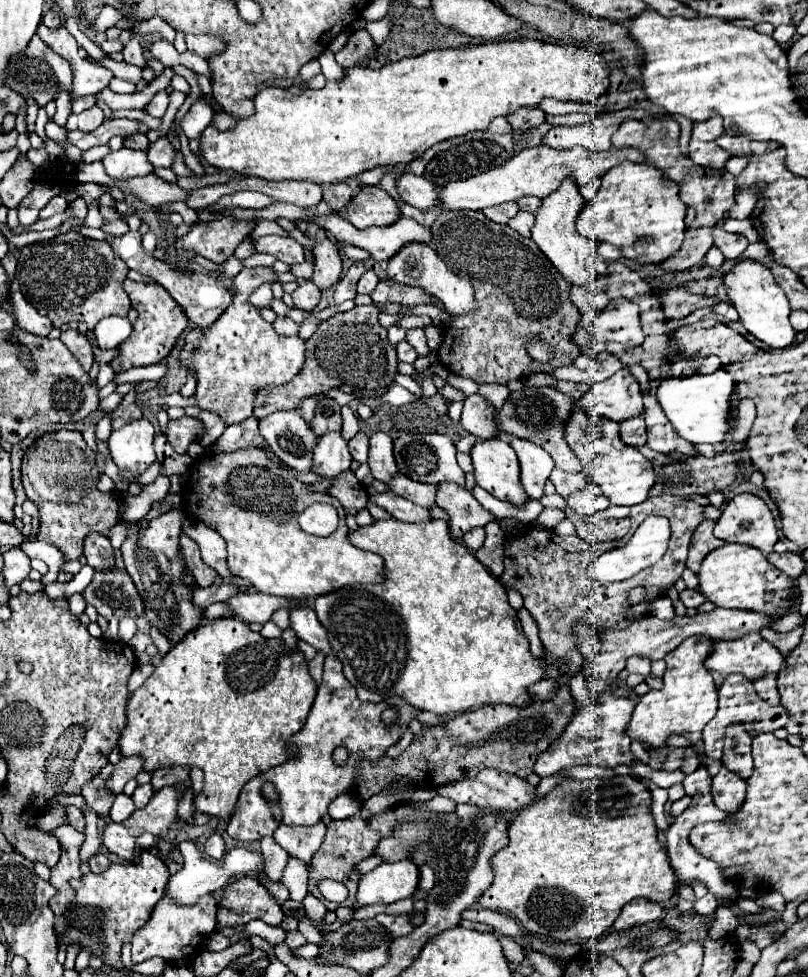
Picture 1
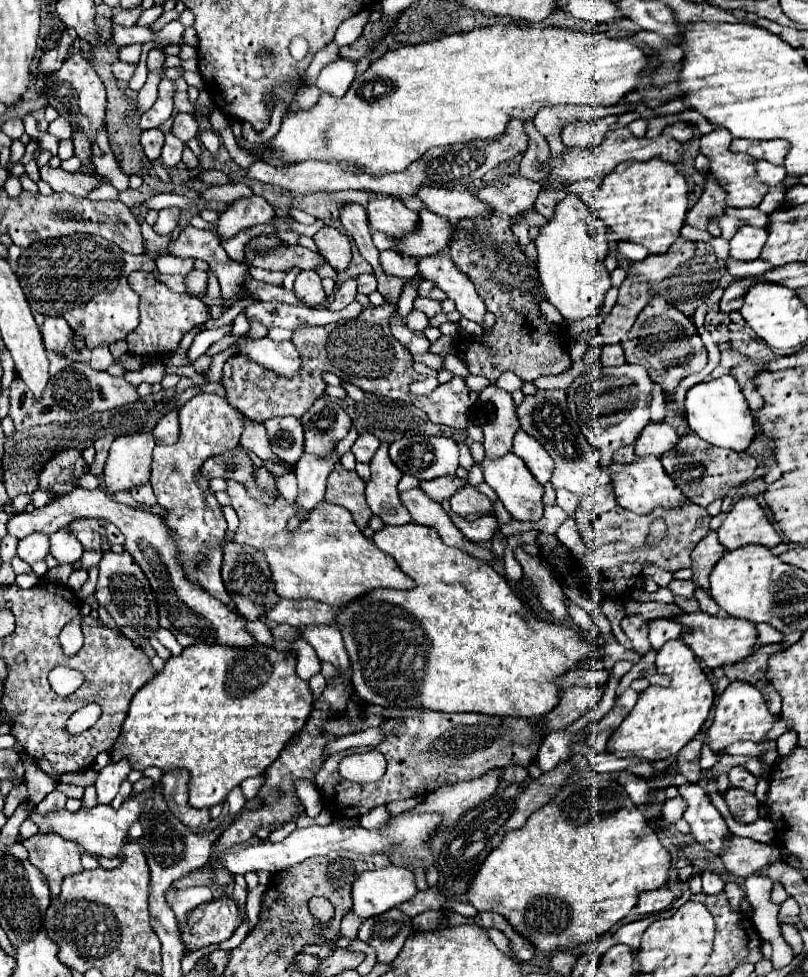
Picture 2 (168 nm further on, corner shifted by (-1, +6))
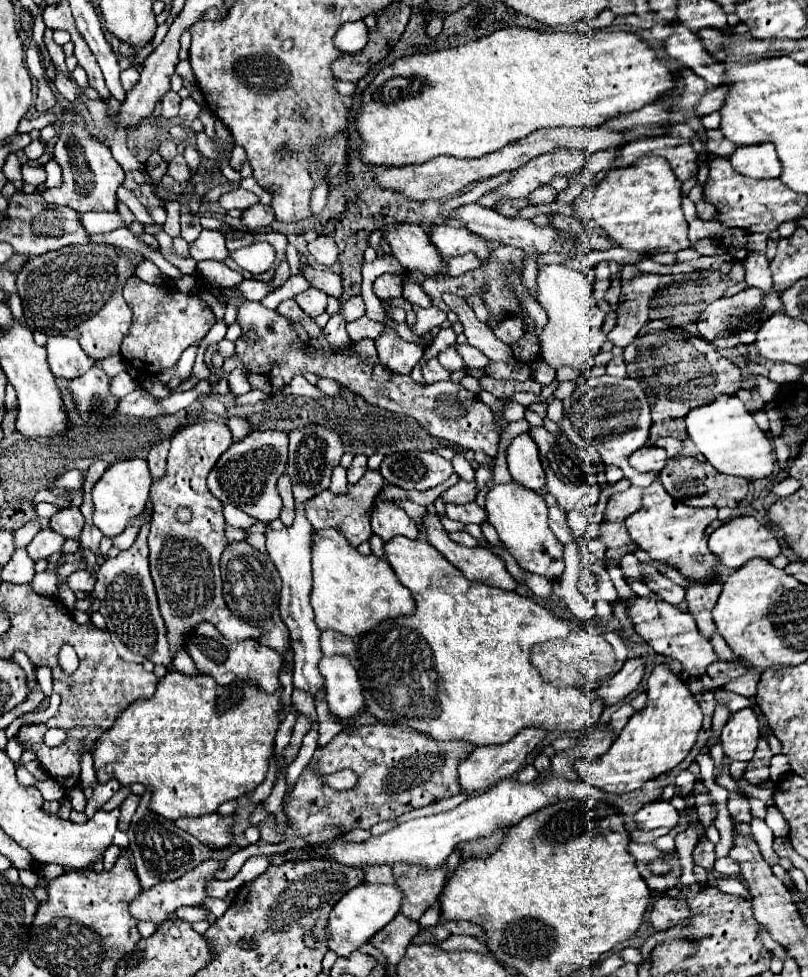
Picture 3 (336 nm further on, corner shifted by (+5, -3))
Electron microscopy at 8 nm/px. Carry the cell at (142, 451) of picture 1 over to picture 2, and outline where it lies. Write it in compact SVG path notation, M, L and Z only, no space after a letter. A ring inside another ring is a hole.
M148 432L116 438L104 466L106 492L130 492L136 486L148 484L154 446L156 440Z

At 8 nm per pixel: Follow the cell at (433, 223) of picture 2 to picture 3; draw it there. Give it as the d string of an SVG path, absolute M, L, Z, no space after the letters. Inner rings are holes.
M446 223L432 225L428 229L428 237L430 237L432 245L436 245L436 249L442 257L464 255L468 251L476 253L482 261L486 261L490 257L486 241L482 237L476 237L474 233L470 233L464 227L452 227Z

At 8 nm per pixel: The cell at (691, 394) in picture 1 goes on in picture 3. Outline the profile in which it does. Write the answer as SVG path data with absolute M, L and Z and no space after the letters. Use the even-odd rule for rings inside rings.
M718 395L712 403L690 409L684 421L688 435L698 447L698 451L720 473L746 479L764 479L772 473L772 445L766 433L760 431L754 423L752 413L748 413L748 409L744 407L744 401L740 401L736 395Z

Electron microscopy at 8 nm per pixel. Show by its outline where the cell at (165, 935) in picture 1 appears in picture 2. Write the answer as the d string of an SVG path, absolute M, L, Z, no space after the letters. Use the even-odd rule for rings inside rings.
M192 886L186 890L168 890L168 904L174 910L178 922L184 922L188 912L192 912L196 906L214 900L212 890L208 886Z

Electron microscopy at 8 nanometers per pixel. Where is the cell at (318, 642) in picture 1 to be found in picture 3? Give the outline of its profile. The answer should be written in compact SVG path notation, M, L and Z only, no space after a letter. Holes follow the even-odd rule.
M332 655L320 659L320 673L326 685L326 699L330 711L340 719L352 719L364 709L358 673L346 655Z

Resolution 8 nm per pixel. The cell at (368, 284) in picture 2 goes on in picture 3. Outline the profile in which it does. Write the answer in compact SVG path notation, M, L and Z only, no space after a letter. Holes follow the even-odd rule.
M354 295L348 301L344 301L340 311L346 317L346 321L354 321L354 319L362 317L364 315L364 299L362 299L362 295Z

